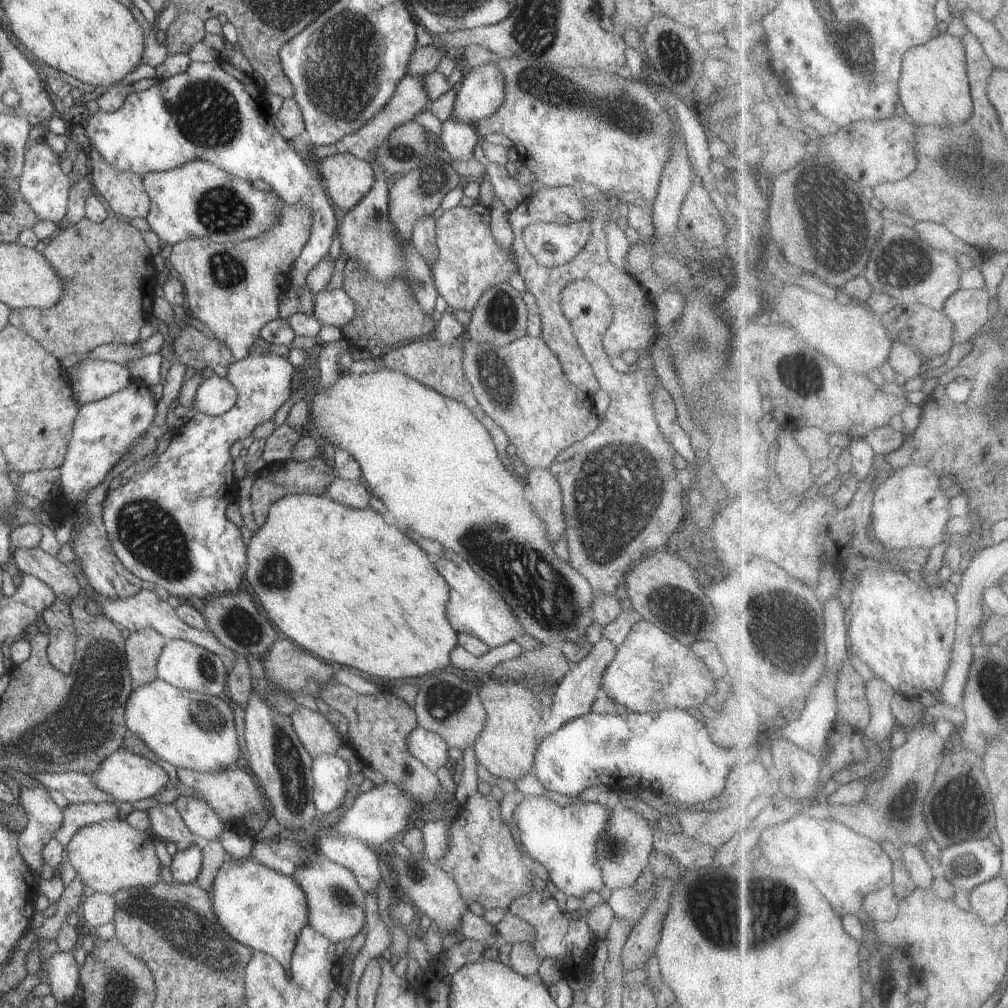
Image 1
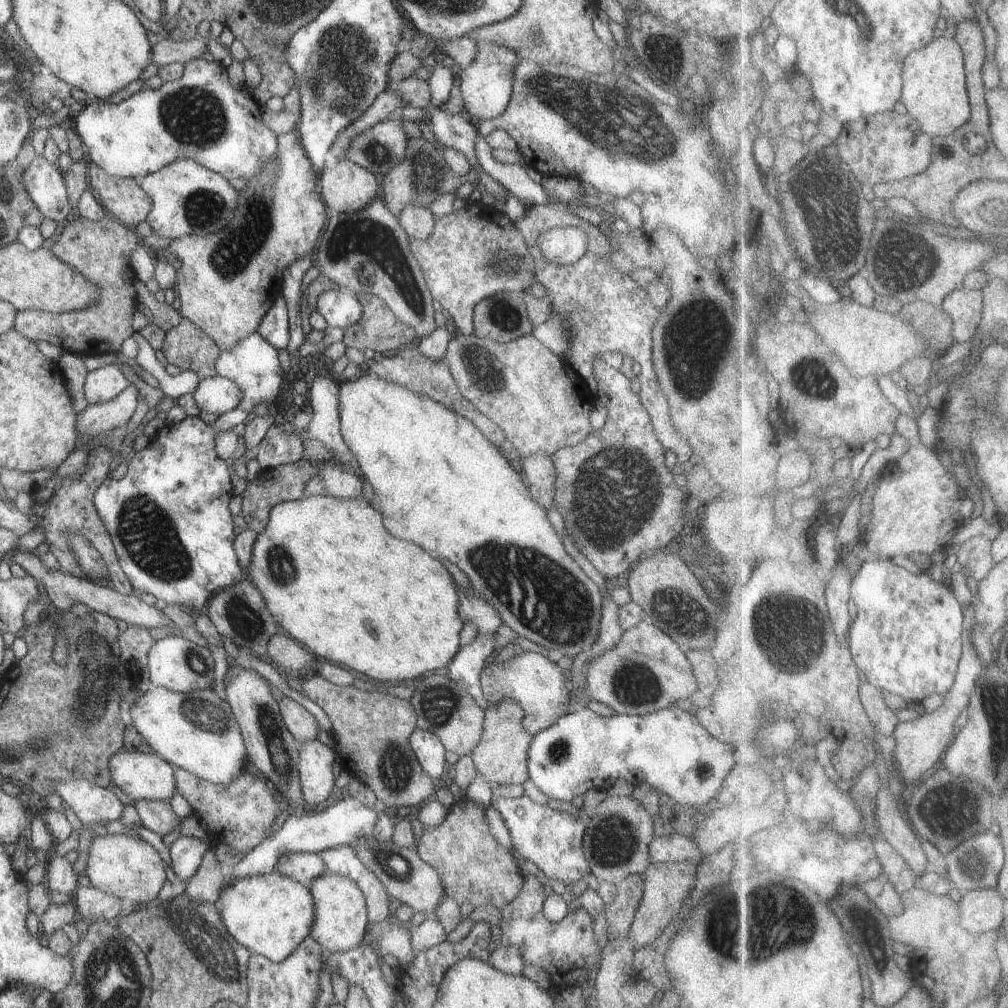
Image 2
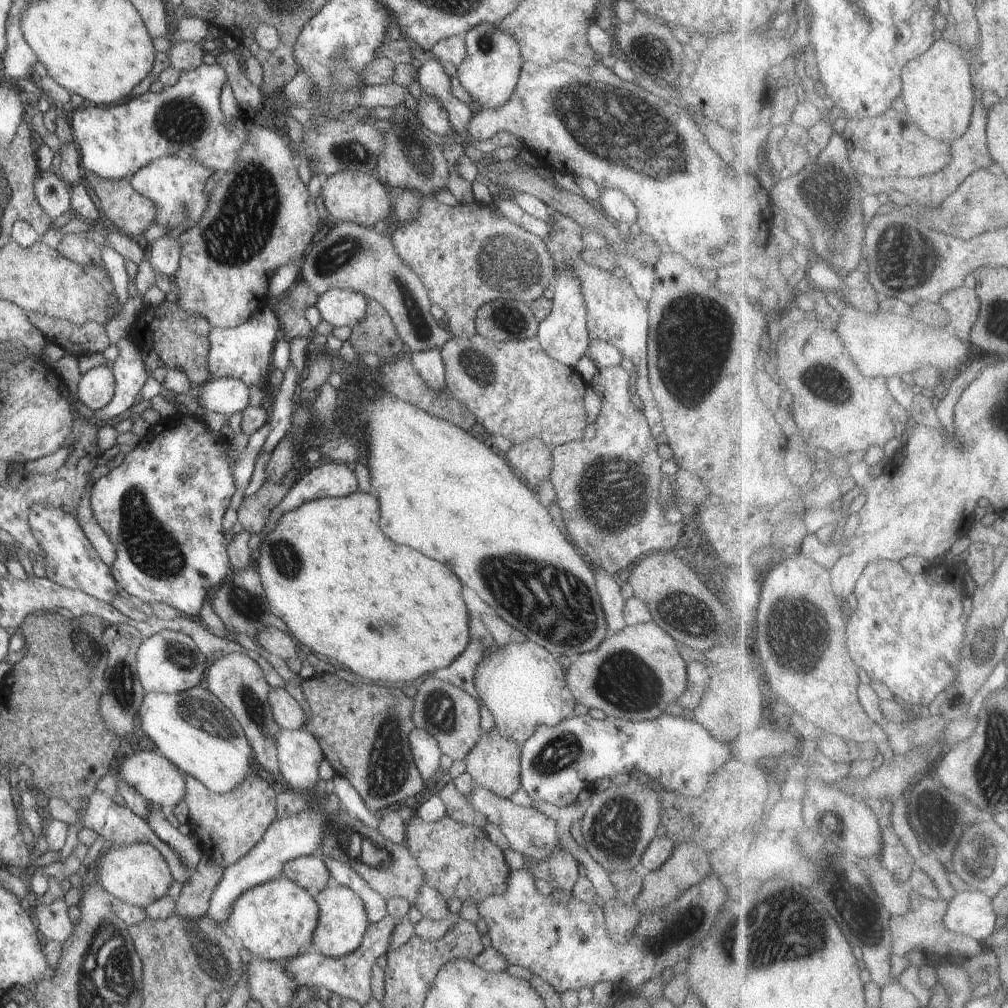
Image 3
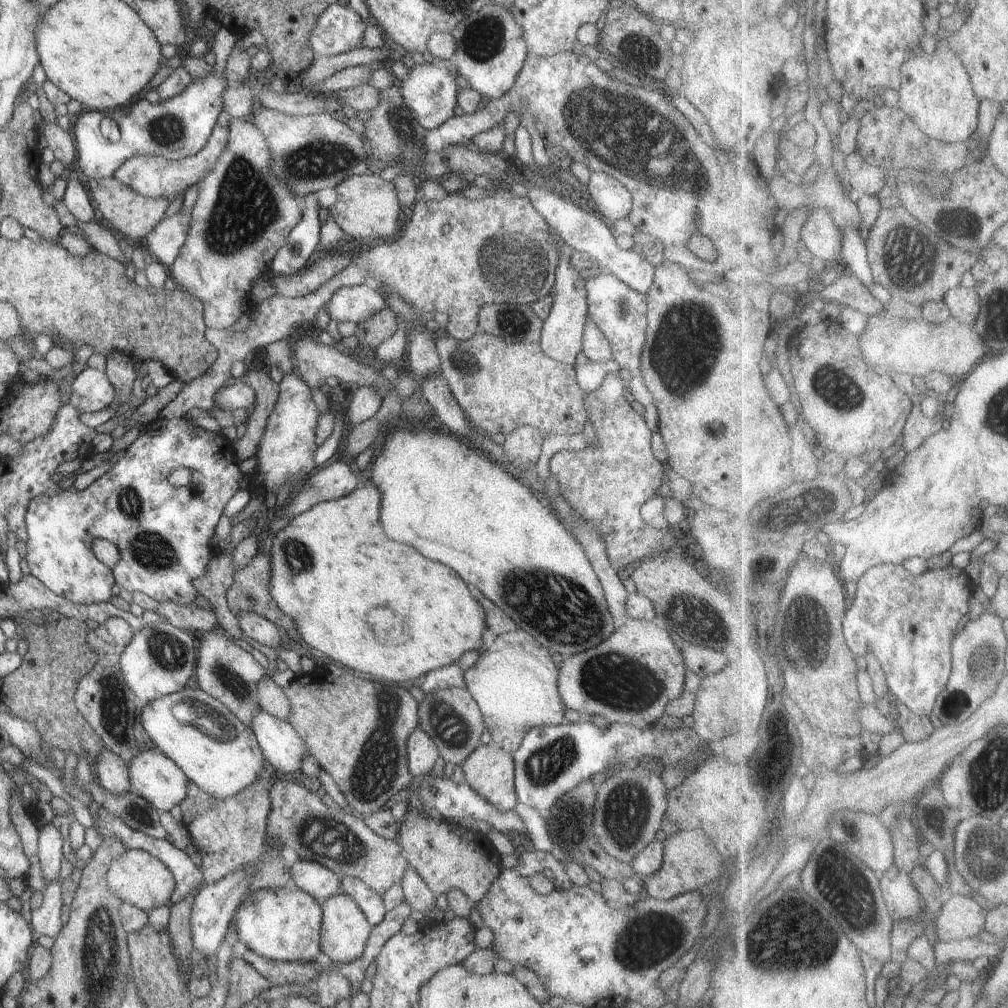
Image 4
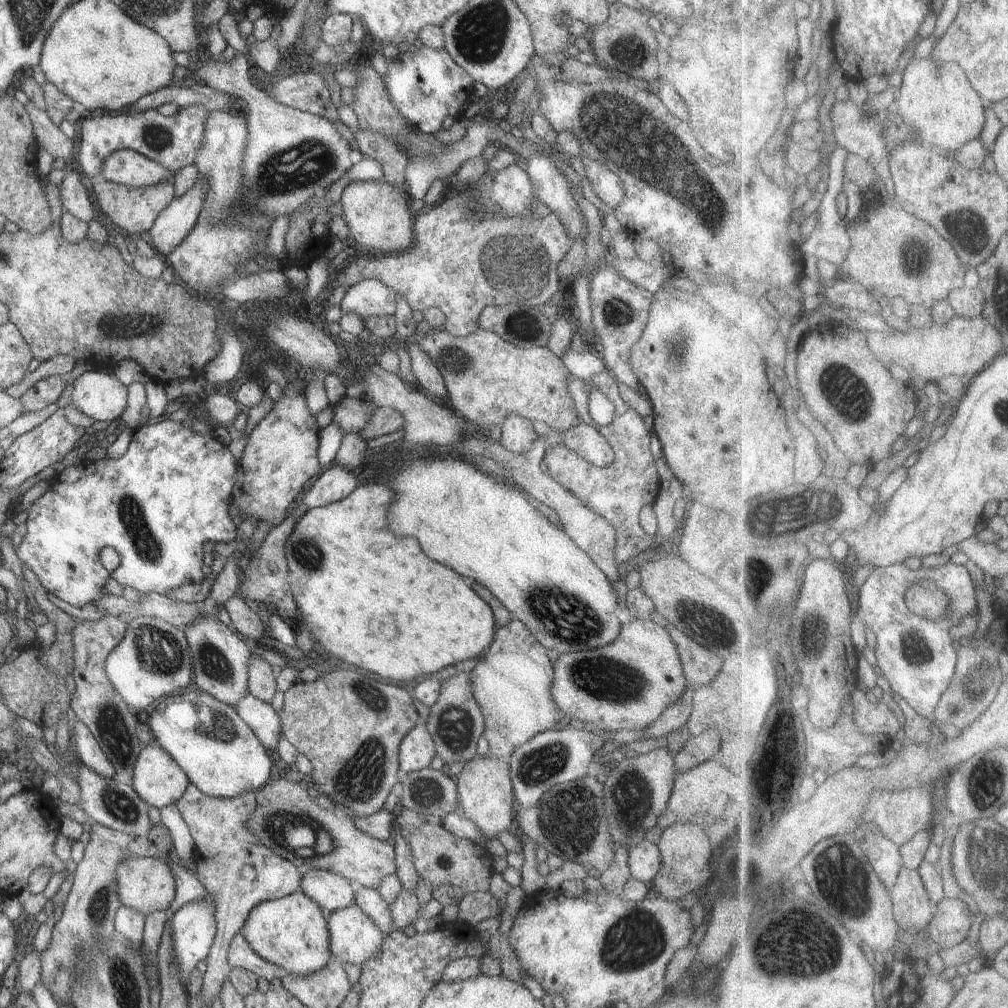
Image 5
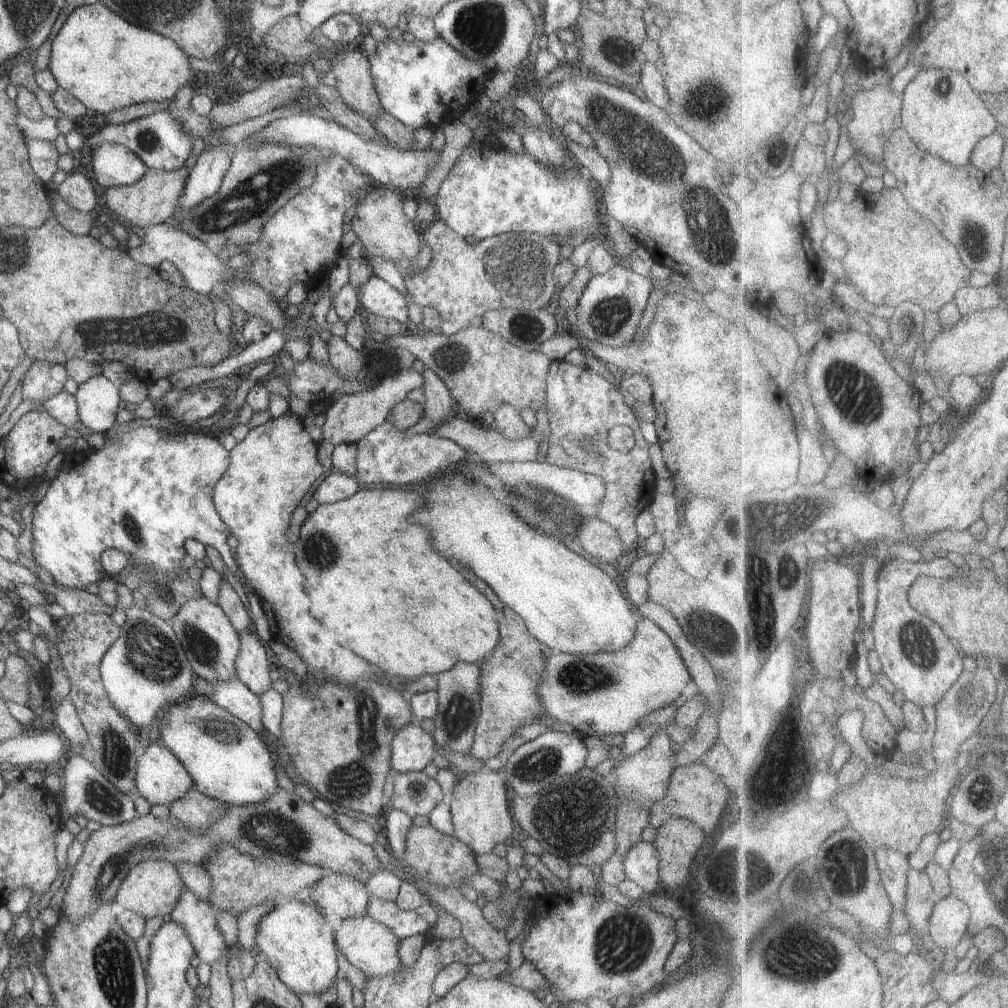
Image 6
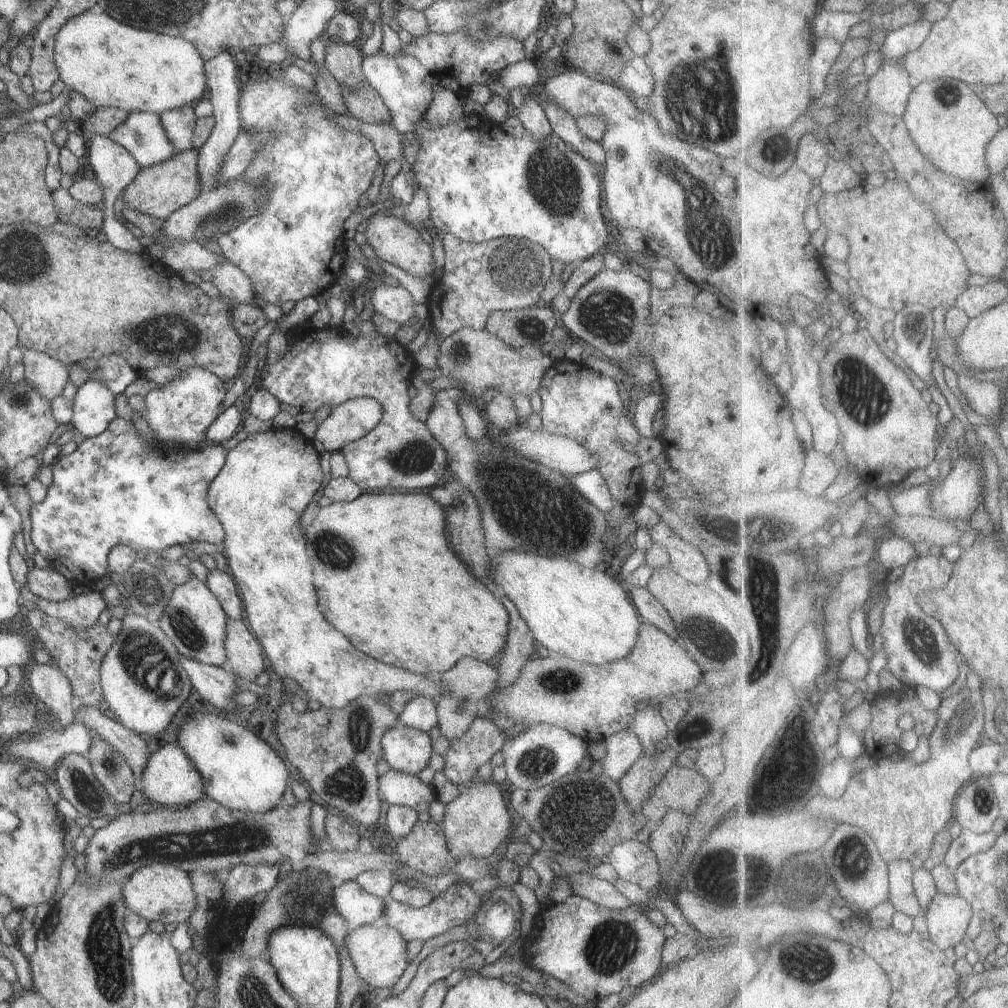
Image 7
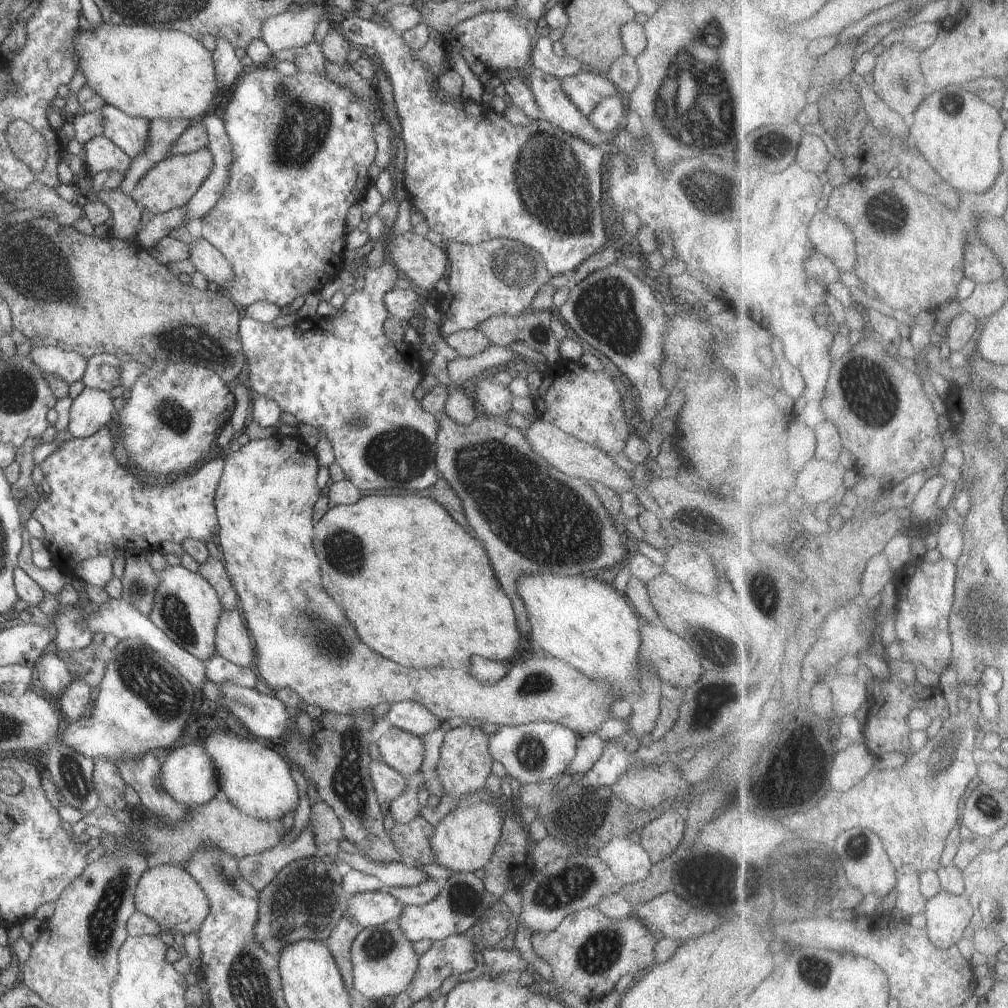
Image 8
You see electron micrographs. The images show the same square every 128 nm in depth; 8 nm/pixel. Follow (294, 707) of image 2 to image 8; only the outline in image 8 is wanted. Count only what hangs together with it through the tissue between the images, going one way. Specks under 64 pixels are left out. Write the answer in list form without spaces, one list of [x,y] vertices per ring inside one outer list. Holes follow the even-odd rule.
[[[237,609],[222,611],[216,629],[216,654],[232,664],[254,669],[256,664],[255,644],[243,616]]]

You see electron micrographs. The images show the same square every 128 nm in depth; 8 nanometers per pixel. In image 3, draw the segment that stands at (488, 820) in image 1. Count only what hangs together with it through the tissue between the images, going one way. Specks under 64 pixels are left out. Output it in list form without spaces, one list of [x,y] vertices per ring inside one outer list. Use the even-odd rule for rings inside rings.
[[[416,815],[406,827],[406,838],[404,844],[422,868],[426,884],[438,891],[444,899],[458,898],[462,902],[473,900],[480,903],[489,896],[503,895],[507,891],[511,868],[506,864],[503,850],[490,840],[484,828],[456,822],[448,816],[438,819],[438,822],[427,823]]]

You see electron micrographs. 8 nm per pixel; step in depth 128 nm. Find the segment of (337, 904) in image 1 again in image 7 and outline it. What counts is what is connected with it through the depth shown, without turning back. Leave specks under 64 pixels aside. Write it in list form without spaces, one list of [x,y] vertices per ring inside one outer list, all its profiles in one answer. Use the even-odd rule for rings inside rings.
[[[381,918],[349,930],[345,938],[345,947],[361,980],[373,988],[390,988],[400,980],[400,976],[404,974],[404,970],[410,964],[406,943],[402,935],[389,927]]]

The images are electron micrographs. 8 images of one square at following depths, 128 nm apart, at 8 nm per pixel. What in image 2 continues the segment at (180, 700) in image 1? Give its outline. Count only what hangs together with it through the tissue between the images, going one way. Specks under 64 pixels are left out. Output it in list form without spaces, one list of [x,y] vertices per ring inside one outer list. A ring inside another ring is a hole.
[[[152,686],[132,705],[133,725],[166,762],[212,784],[227,785],[249,769],[247,748],[230,705],[213,689],[193,693]]]

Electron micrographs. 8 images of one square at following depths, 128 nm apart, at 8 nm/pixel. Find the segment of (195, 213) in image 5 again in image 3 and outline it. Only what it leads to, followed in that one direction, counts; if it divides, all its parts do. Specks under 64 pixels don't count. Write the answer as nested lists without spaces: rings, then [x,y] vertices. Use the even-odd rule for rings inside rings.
[[[168,236],[155,240],[146,245],[147,256],[152,268],[158,274],[168,276],[172,281],[173,276],[179,267],[181,258],[181,246],[176,239],[170,239]]]

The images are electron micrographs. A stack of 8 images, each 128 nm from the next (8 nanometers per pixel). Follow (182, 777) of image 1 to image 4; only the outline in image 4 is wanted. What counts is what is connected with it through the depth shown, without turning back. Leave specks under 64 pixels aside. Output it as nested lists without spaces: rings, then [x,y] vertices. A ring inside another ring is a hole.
[[[256,779],[250,786],[234,796],[217,799],[189,781],[187,795],[179,804],[183,824],[188,829],[193,844],[199,848],[205,884],[215,883],[232,871],[246,867],[253,872],[253,880],[243,900],[254,891],[270,887],[291,885],[286,862],[271,845],[266,843],[266,818],[272,812],[271,796],[264,780]]]

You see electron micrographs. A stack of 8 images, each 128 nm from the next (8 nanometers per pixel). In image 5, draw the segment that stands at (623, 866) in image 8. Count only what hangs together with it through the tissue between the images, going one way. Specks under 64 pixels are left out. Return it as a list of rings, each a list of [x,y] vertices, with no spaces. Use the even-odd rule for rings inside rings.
[[[644,838],[630,850],[627,863],[631,870],[631,876],[649,886],[661,867],[659,848]]]

